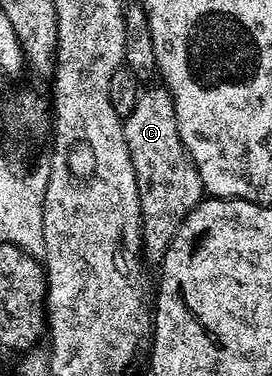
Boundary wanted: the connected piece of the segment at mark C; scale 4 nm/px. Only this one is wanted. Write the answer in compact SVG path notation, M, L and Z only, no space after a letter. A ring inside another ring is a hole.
M155 86L141 93L135 110L123 121L124 138L131 151L139 187L142 254L153 265L165 257L180 218L193 210L205 195L202 177L179 135L173 96L165 86Z

